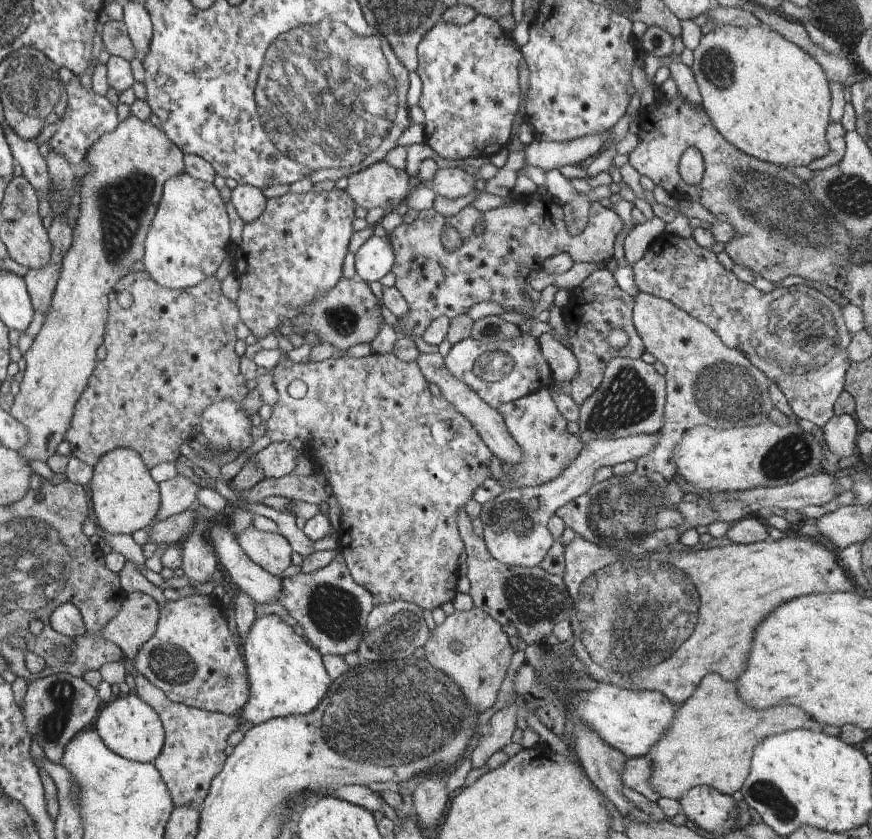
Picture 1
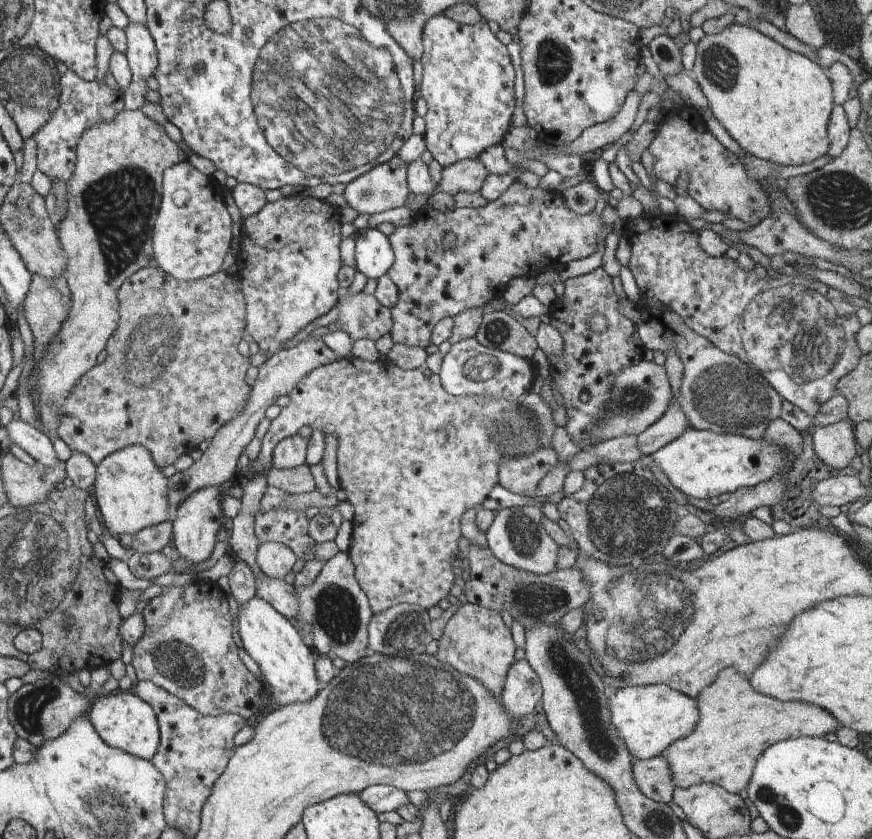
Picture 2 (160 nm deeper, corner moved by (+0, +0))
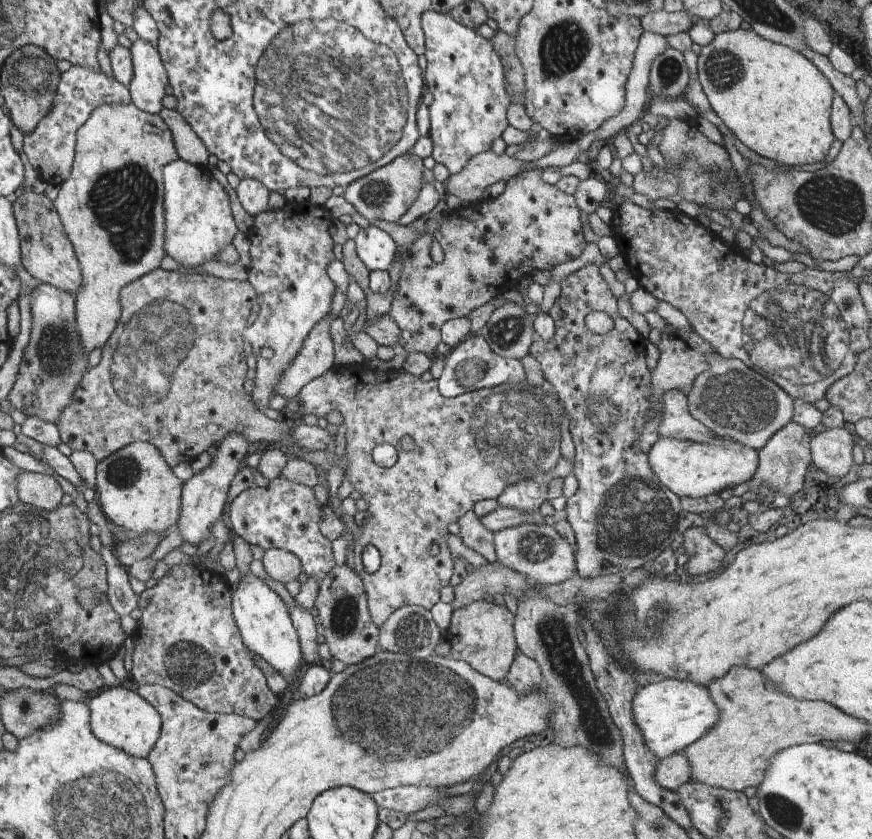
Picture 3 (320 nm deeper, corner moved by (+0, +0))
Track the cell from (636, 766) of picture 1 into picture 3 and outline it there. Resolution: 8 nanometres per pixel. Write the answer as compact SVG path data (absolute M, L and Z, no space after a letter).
M674 753L657 764L654 778L669 791L677 791L684 783L692 780L691 766L687 756Z

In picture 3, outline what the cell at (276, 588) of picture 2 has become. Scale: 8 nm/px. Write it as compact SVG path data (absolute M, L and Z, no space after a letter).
M299 605L290 608L293 624L297 629L300 640L303 660L306 665L321 664L322 658L318 655L318 635L320 628L316 618L312 617L309 610L302 609Z

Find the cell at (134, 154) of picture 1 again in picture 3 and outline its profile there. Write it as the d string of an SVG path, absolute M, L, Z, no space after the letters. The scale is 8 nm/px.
M134 103L101 104L77 131L76 158L72 174L61 184L54 204L65 231L76 249L83 286L76 294L79 338L86 354L109 342L121 318L120 294L127 284L157 269L165 257L164 216L162 216L162 168L178 160L172 134L159 114L139 109Z

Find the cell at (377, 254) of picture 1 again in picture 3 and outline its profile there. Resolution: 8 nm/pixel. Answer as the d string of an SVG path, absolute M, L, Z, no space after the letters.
M376 224L360 229L355 237L357 254L368 271L386 271L397 254L394 239Z

